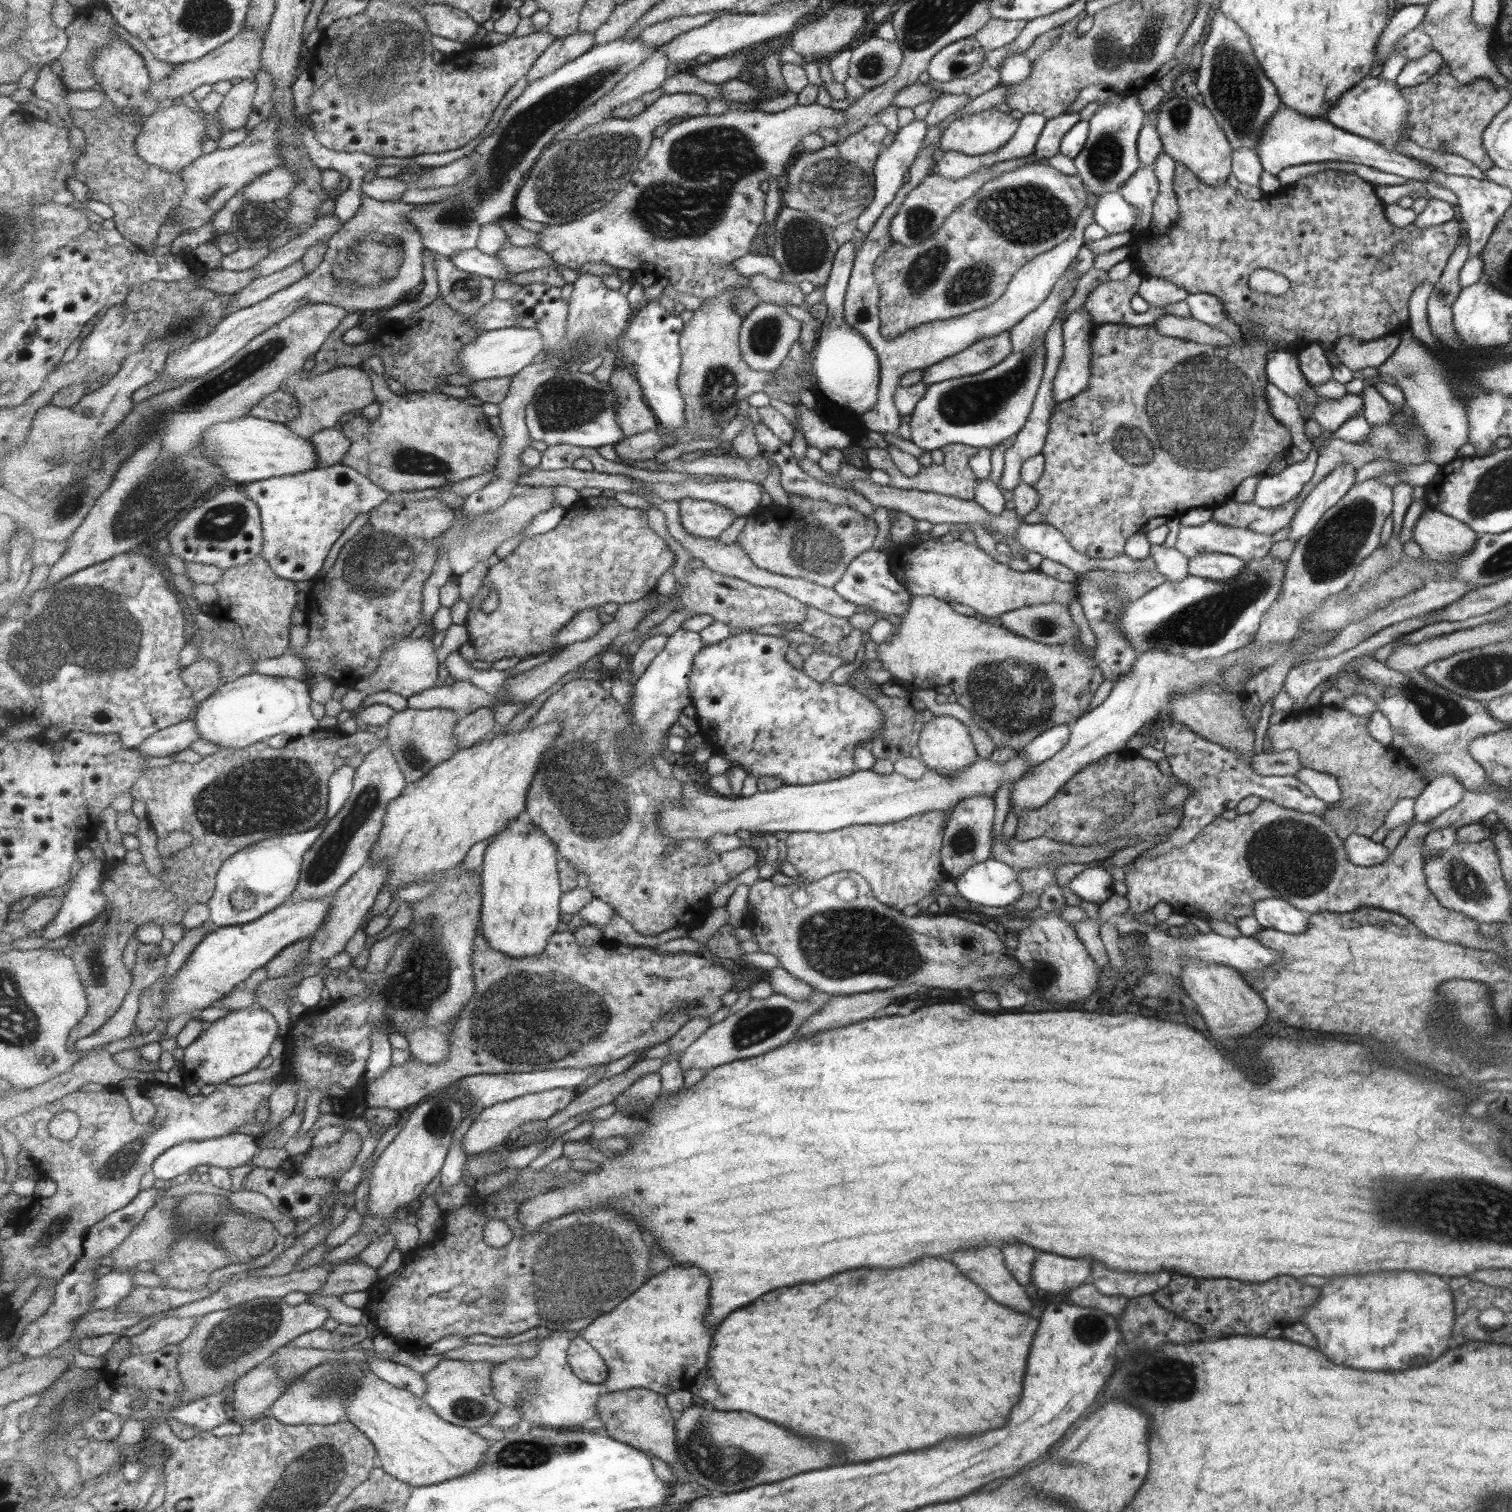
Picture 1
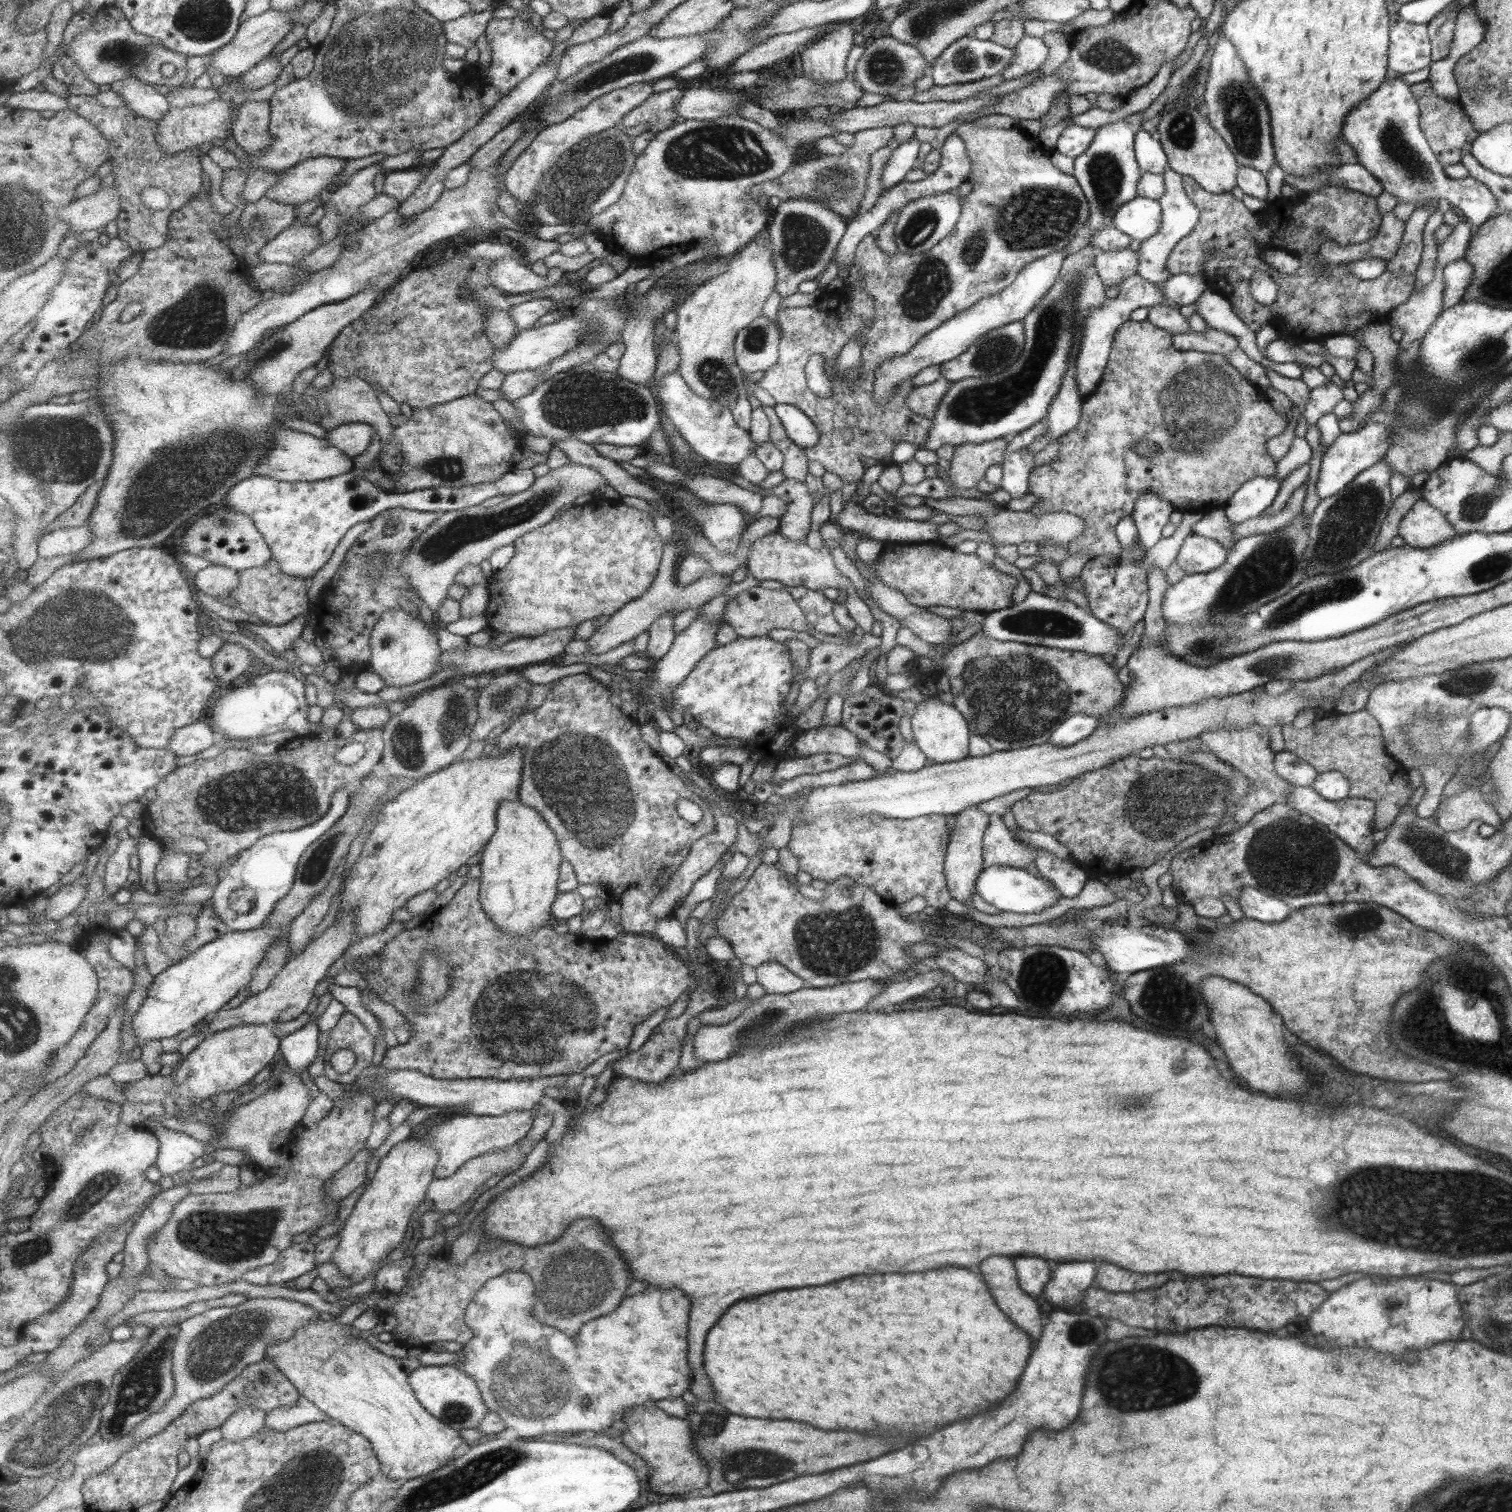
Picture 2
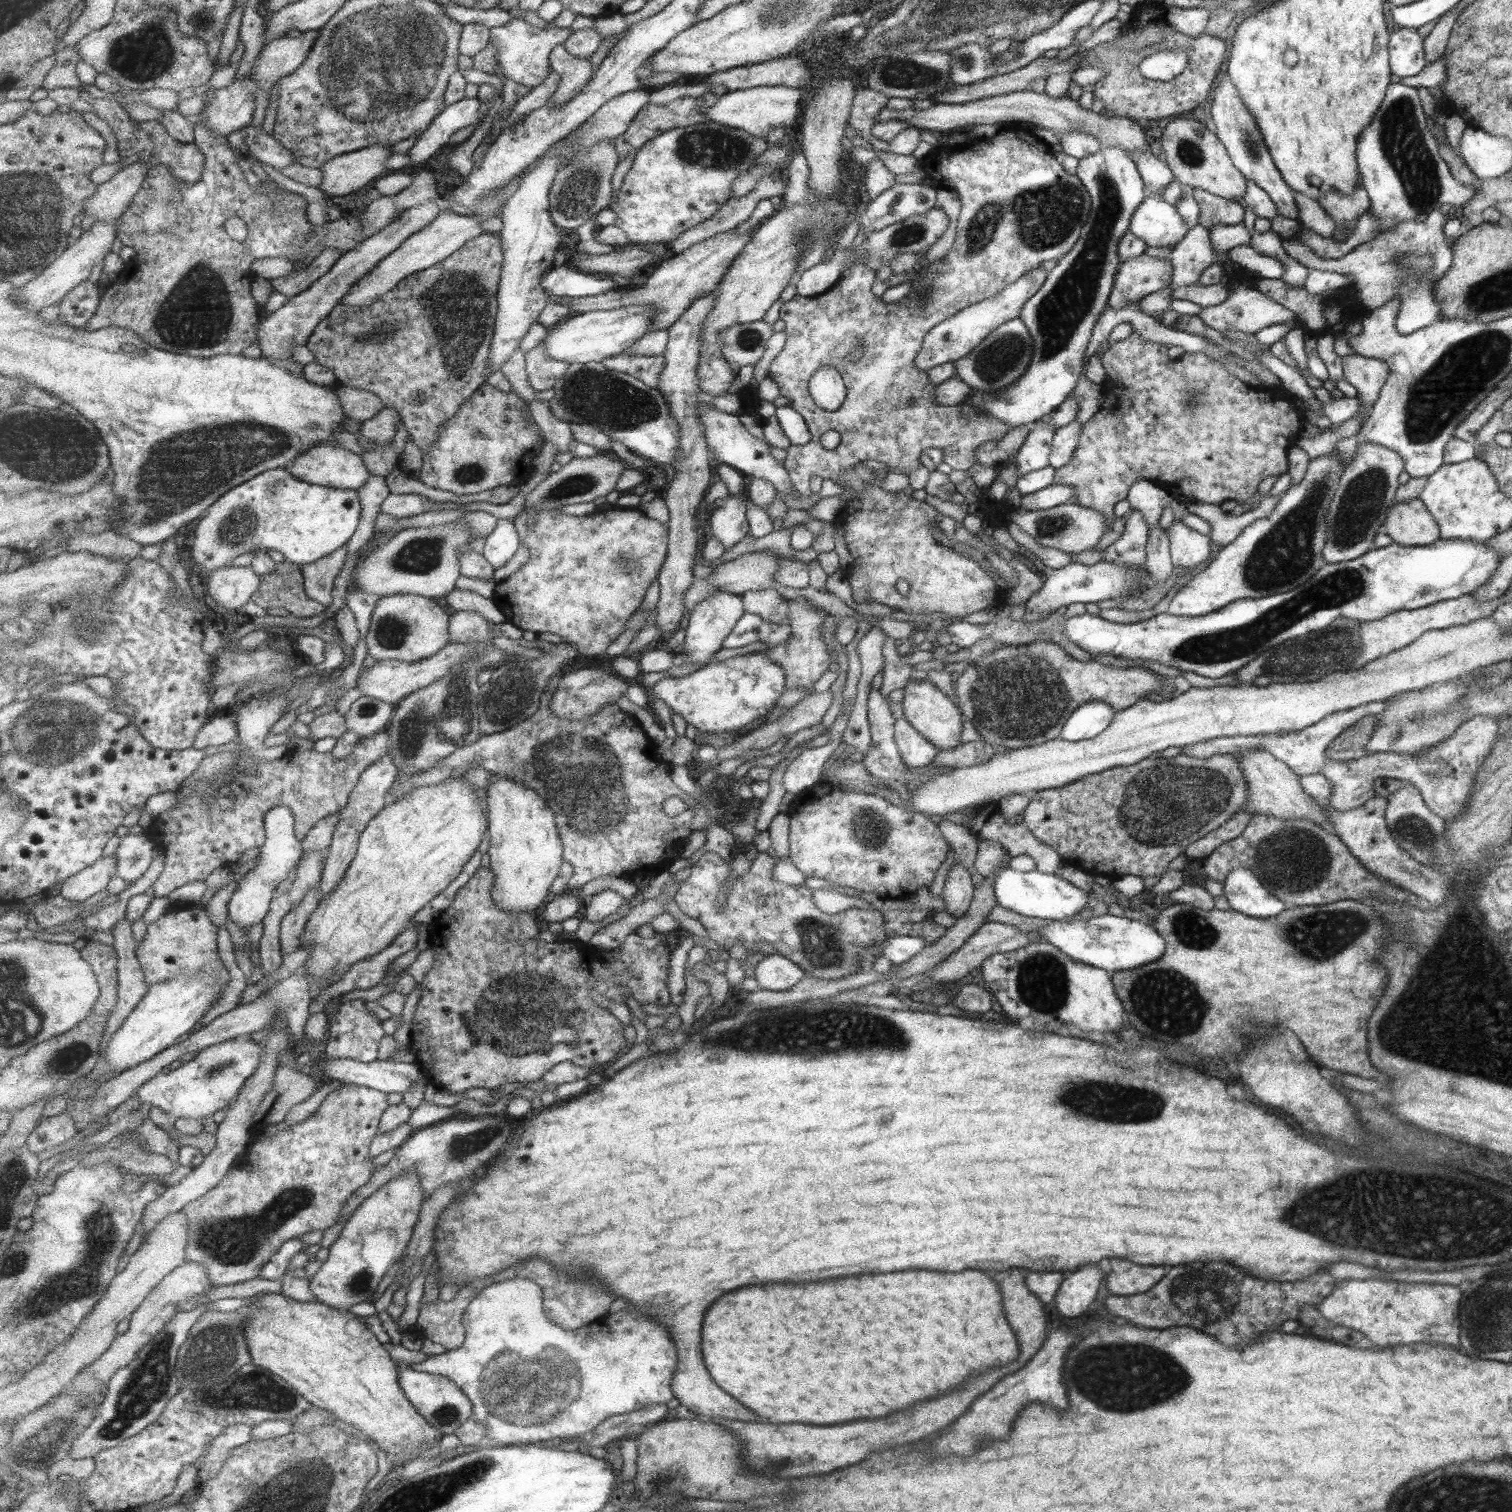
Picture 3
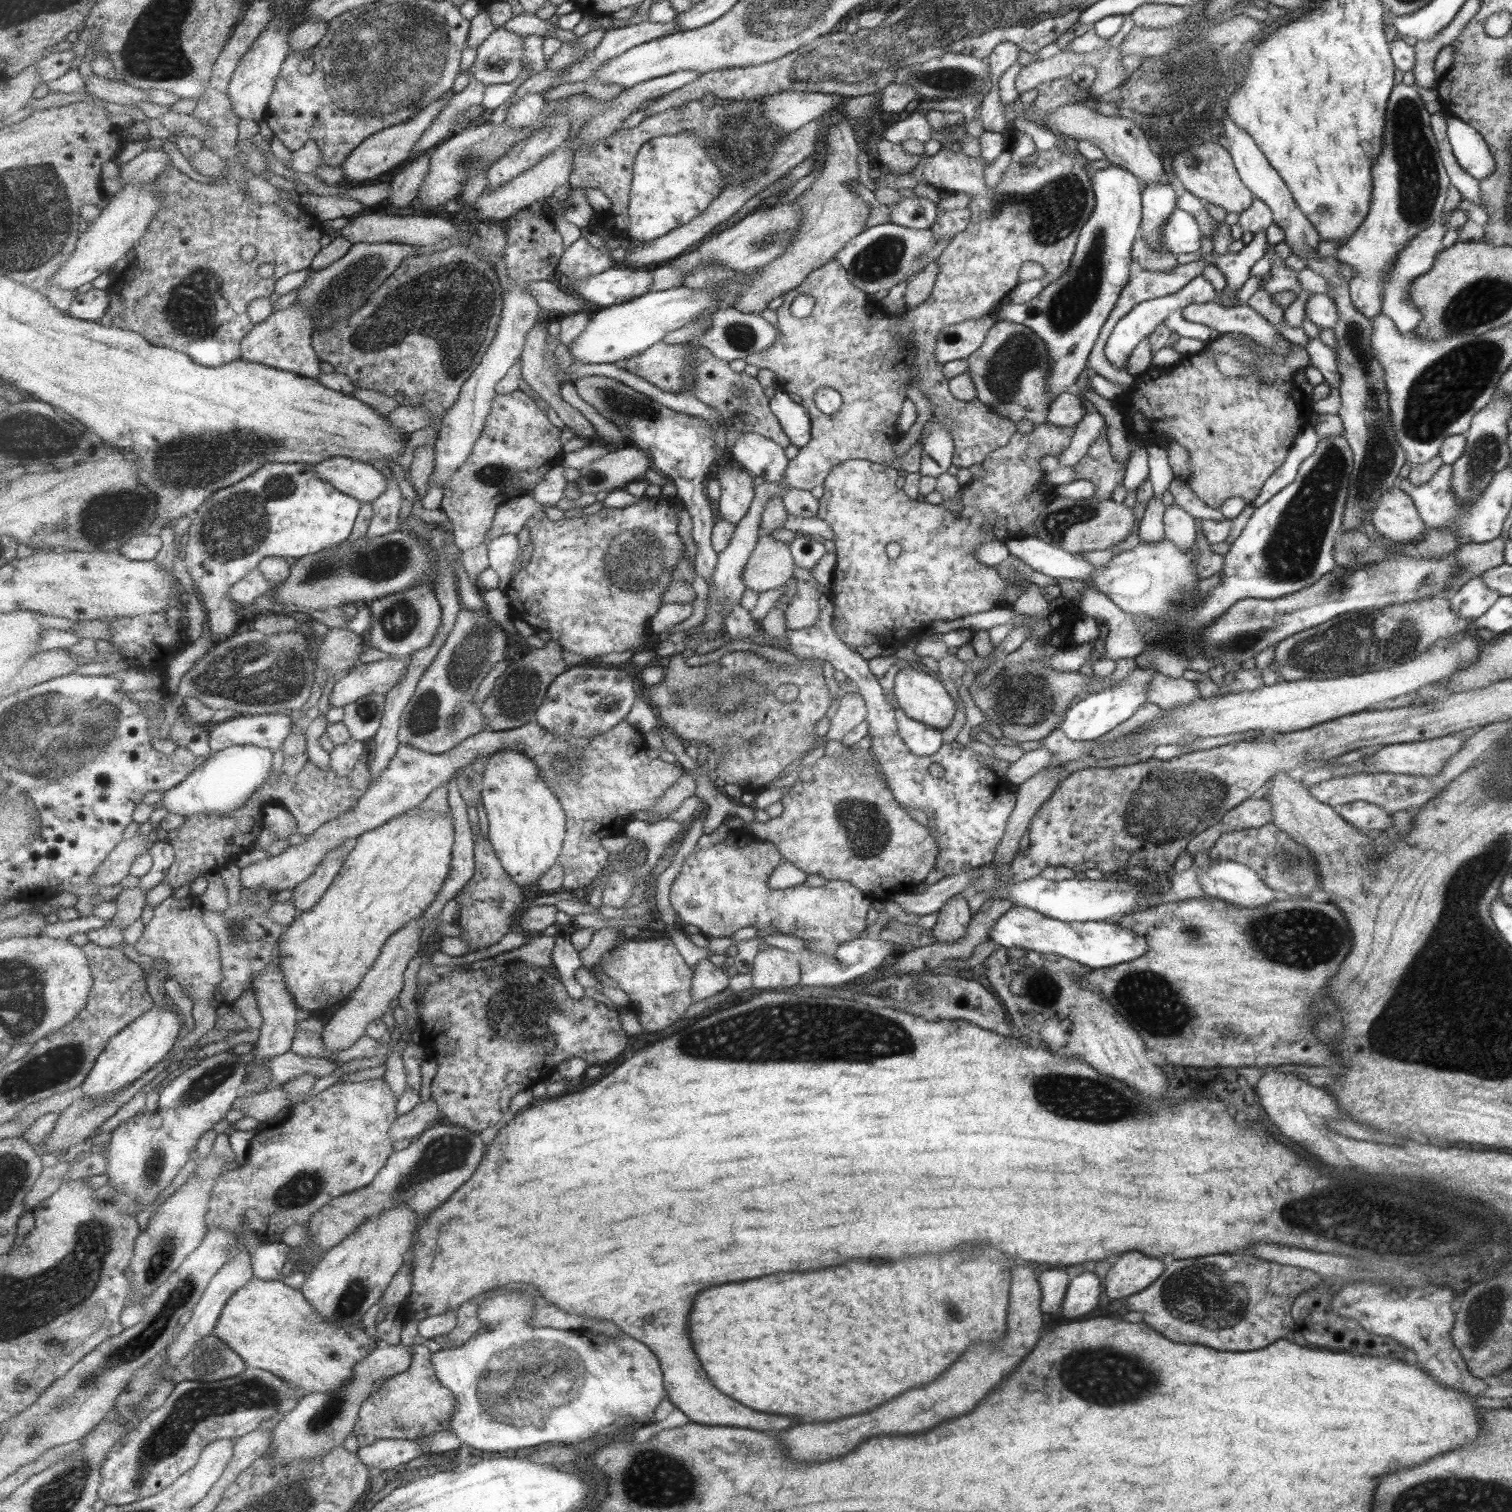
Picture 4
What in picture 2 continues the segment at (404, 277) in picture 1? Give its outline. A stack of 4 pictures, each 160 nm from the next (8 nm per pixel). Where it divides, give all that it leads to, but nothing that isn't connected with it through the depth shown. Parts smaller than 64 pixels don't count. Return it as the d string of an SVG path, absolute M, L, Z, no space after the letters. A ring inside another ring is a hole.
M500 160L490 167L473 169L465 186L453 190L446 188L435 205L425 212L409 219L403 217L399 210L389 212L386 216L371 221L366 228L354 232L344 242L343 254L335 264L310 275L310 278L303 282L298 282L298 286L294 286L292 290L275 293L271 299L260 302L253 310L242 316L224 353L235 356L235 354L249 352L267 330L289 325L324 304L345 300L369 283L376 286L379 294L389 290L411 270L412 260L418 253L429 250L440 241L447 242L453 236L459 236L473 226L480 226L484 230L496 233L500 226L504 226L507 229L529 232L541 240L553 240L560 234L571 234L574 231L591 232L591 227L587 223L540 224L535 227L534 224L525 225L511 220L499 208L499 176L497 176L499 170L501 170Z

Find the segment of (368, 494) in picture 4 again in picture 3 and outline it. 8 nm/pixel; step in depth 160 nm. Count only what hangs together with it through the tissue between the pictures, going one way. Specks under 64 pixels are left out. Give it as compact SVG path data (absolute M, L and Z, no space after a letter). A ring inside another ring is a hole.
M323 443L299 456L295 463L287 467L297 480L309 481L310 484L322 485L325 487L359 490L371 479L370 469L362 455L353 454L345 448L339 448L334 444Z

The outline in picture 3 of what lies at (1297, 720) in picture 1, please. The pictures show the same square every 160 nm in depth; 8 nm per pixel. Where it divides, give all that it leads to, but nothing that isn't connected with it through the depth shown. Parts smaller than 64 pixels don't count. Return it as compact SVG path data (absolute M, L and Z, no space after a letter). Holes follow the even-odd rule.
M1375 715L1360 717L1351 727L1333 733L1330 743L1323 747L1327 758L1350 761L1369 755L1363 746L1374 732L1374 718Z

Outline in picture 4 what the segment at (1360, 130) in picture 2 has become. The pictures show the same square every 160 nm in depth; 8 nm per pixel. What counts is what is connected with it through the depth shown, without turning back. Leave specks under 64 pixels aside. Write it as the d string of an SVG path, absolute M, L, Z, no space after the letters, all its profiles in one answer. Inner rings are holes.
M1396 84L1386 104L1386 124L1383 129L1382 151L1376 155L1371 167L1373 177L1373 194L1371 195L1369 214L1363 219L1347 242L1335 251L1334 256L1352 268L1354 275L1350 278L1349 295L1354 307L1370 321L1382 312L1383 285L1386 274L1390 271L1395 258L1406 248L1407 243L1418 232L1429 228L1441 214L1441 206L1445 200L1445 188L1449 184L1446 169L1441 156L1437 156L1437 144L1433 140L1429 128L1429 114L1419 100L1418 88L1415 84Z

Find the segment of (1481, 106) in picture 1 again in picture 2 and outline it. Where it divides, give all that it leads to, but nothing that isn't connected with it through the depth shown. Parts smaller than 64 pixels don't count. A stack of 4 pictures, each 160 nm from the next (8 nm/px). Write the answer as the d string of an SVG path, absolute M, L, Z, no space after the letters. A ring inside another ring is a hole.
M1428 81L1410 84L1410 91L1417 98L1418 123L1422 125L1422 132L1429 142L1434 155L1441 161L1443 166L1449 166L1460 162L1462 152L1469 151L1479 132L1473 127L1470 117L1457 100L1447 100L1439 97L1432 89Z

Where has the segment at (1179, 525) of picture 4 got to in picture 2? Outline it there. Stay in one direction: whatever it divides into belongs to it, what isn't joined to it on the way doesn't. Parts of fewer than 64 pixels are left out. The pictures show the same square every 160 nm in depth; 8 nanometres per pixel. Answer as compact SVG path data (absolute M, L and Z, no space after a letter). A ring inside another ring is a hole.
M1190 533L1185 536L1179 552L1175 555L1174 562L1185 575L1201 574L1221 566L1228 554L1227 550L1221 544L1217 544L1215 540Z

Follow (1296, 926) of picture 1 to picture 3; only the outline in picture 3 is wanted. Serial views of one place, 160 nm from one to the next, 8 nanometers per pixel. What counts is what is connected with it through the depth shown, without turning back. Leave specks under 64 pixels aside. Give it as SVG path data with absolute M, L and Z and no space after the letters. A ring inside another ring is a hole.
M1235 867L1222 884L1229 907L1243 915L1267 919L1277 916L1286 907L1281 900L1268 894L1246 868Z

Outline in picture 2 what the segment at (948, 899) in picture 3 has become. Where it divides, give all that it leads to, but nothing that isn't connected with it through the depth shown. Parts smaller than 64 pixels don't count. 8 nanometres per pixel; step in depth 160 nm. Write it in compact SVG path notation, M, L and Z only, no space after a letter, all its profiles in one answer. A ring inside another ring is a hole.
M966 808L965 811L956 815L955 827L951 832L949 843L946 846L945 878L947 890L951 899L959 903L967 903L972 898L975 881L982 871L982 836L987 826L989 815L975 809Z

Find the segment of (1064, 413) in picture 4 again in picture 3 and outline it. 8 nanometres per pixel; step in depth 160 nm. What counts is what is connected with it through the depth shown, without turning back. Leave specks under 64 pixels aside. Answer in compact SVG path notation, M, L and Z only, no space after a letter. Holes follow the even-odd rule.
M1043 419L1030 424L1030 433L1025 443L1015 453L1018 464L1018 476L1034 472L1048 466L1048 456L1051 451L1051 440L1056 429L1051 424L1045 424Z

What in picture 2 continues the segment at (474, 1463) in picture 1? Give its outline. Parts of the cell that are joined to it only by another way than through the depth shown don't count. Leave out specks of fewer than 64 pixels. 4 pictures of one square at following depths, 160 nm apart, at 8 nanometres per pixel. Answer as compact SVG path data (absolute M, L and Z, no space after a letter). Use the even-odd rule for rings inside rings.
M324 1316L301 1327L289 1340L271 1343L266 1360L274 1361L301 1396L318 1405L334 1422L346 1425L367 1437L382 1462L382 1472L388 1478L408 1480L438 1471L455 1458L455 1452L464 1444L462 1433L433 1417L419 1402L411 1387L411 1374L421 1367L419 1353L426 1350L425 1346L408 1347L407 1357L393 1358L373 1348L366 1339L354 1337L351 1326Z

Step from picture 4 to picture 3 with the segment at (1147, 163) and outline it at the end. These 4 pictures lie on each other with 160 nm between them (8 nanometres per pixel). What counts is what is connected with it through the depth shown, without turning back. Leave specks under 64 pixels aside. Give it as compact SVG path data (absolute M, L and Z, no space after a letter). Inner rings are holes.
M1029 89L1021 92L1010 92L981 100L974 100L965 104L957 103L933 103L926 109L915 109L912 106L896 111L893 109L882 108L874 118L876 122L887 122L896 120L904 122L908 127L929 131L938 135L943 131L949 132L956 126L966 124L993 124L1003 125L1014 122L1020 124L1036 125L1045 130L1059 135L1061 132L1084 132L1097 139L1100 146L1118 146L1133 158L1134 150L1148 150L1149 146L1145 141L1142 122L1136 122L1127 117L1102 117L1099 113L1084 109L1076 100L1069 97L1049 97L1045 93L1037 93Z

